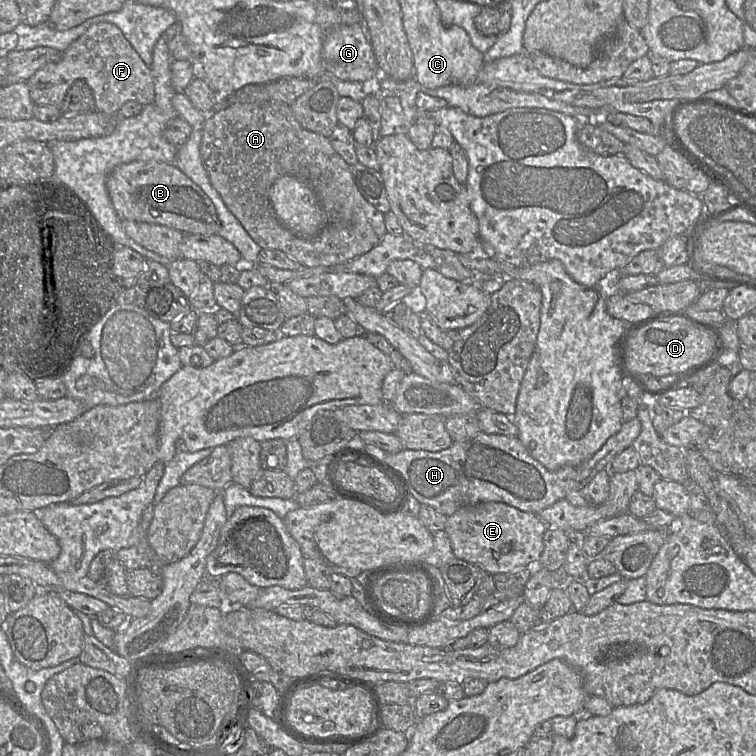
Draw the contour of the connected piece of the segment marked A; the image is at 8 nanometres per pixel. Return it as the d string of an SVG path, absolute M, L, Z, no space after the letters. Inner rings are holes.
M228 102L226 107L205 121L200 153L211 185L253 241L262 249L284 252L303 267L333 266L359 257L376 246L387 233L384 214L361 195L349 165L334 150L327 137L307 130L299 124L291 112L290 105L282 102ZM282 176L296 177L314 191L326 215L326 225L317 236L310 239L301 238L285 228L278 220L270 203L269 190Z

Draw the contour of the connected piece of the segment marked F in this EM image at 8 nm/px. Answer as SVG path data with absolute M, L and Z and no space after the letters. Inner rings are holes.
M108 22L92 25L63 53L60 62L46 65L26 83L36 106L60 109L67 92L79 80L85 81L91 88L96 110L105 114L118 114L128 101L137 101L144 106L151 104L155 98L150 67L143 62L121 30Z

